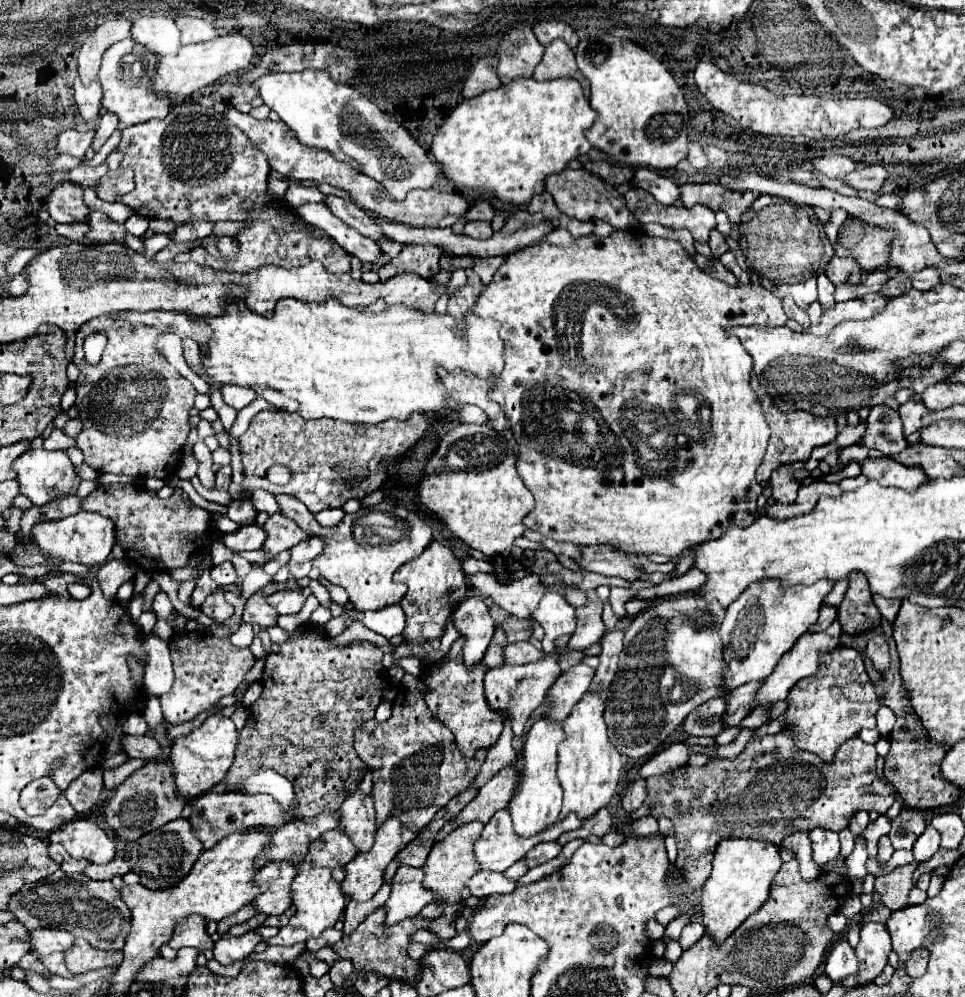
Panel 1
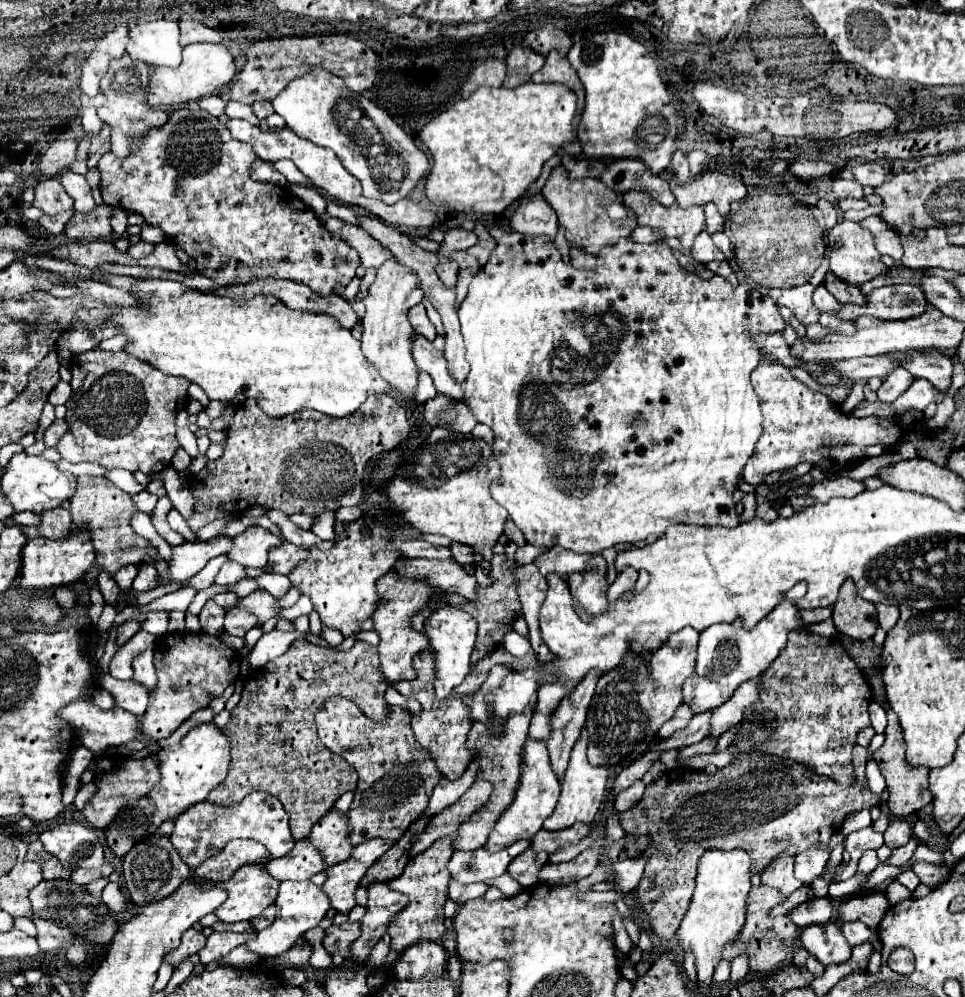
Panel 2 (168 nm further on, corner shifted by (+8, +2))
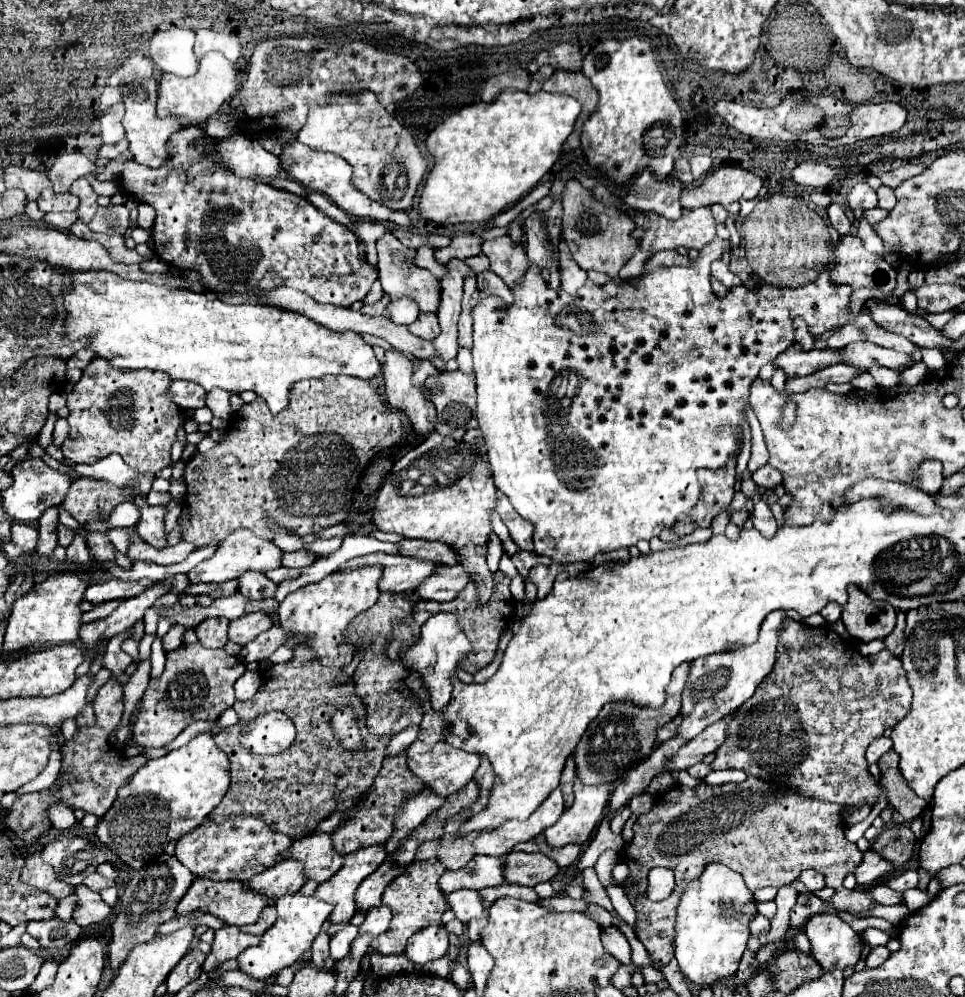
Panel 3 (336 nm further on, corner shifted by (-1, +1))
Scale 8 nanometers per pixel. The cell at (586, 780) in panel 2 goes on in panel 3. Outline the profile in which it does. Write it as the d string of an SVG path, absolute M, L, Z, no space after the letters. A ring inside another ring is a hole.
M575 780L575 802L561 818L545 830L545 842L551 848L565 844L583 844L589 840L593 828L603 818L603 810L609 800L607 786L583 786L581 780Z

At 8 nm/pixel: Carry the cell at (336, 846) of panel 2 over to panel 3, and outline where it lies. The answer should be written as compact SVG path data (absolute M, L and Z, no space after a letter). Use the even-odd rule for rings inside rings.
M311 834L295 840L285 860L291 858L303 862L303 874L319 884L329 880L343 866L343 856L333 850L331 834Z

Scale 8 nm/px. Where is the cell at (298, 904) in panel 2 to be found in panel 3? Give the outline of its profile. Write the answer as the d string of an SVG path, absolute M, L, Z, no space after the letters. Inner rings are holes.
M301 894L281 896L275 902L275 908L277 908L277 922L261 936L257 946L249 946L237 958L239 970L255 980L267 980L269 976L275 976L281 968L295 964L299 960L299 956L307 948L311 948L311 942L319 934L321 924L327 920L327 916L333 910L329 904L325 904L313 896L301 896Z

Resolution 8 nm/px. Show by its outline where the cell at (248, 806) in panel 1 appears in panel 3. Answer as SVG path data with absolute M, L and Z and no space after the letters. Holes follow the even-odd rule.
M261 816L229 818L225 824L213 824L207 820L203 826L177 842L175 856L185 868L191 870L193 876L209 880L247 880L275 866L277 858L291 846L291 842L293 840L287 834L273 832Z

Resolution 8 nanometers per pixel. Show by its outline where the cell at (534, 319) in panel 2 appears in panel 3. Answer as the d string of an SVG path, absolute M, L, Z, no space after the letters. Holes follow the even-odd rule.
M715 238L711 244L707 244L701 252L699 252L699 258L691 264L691 266L671 266L671 268L655 268L651 274L647 276L641 276L641 278L635 278L635 280L627 280L623 282L623 286L619 286L619 294L615 298L601 298L601 286L597 286L595 282L587 280L583 288L579 288L577 296L569 296L567 292L563 292L561 288L553 290L549 288L549 284L539 276L539 268L537 266L529 266L529 272L525 274L523 282L519 282L515 288L513 288L513 306L509 306L507 310L503 308L503 300L493 296L493 294L487 294L479 300L479 304L475 306L473 310L473 360L475 360L475 380L477 380L477 422L479 422L479 430L481 430L481 436L485 440L485 448L487 448L487 456L489 456L489 464L491 464L491 470L493 470L493 480L495 480L495 486L499 490L503 490L513 508L525 518L529 520L533 526L535 526L535 534L533 534L533 542L535 542L535 554L539 556L549 556L553 562L557 564L573 564L573 562L585 562L585 564L591 564L595 560L597 554L607 554L611 550L617 550L617 548L625 548L625 546L635 546L639 540L651 540L653 536L659 536L663 528L671 528L675 524L675 520L681 516L681 514L689 514L691 508L697 504L699 500L699 494L701 494L701 488L699 488L699 482L697 482L697 468L711 468L711 470L717 470L721 468L729 458L733 458L735 450L737 450L737 440L739 436L743 434L743 420L741 416L745 414L745 404L749 404L749 386L751 382L757 378L757 372L763 364L771 362L775 358L775 354L781 354L783 350L787 350L787 346L793 344L793 320L789 316L787 310L783 308L777 308L773 306L767 298L759 296L755 290L747 290L743 285L736 286L727 292L725 298L717 298L713 292L711 292L711 278L709 278L709 266L713 260L719 260L723 252L727 252L731 248L731 240L721 240L721 238Z

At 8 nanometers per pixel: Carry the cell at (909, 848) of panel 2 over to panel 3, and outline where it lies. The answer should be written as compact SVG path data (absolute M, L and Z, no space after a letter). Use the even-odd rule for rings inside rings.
M867 850L865 854L863 854L863 860L861 860L861 864L855 868L855 878L857 878L857 884L859 886L867 886L867 884L871 884L873 880L879 880L881 876L889 876L893 872L893 866L885 860L885 858L881 858L877 852L873 852L873 850Z

